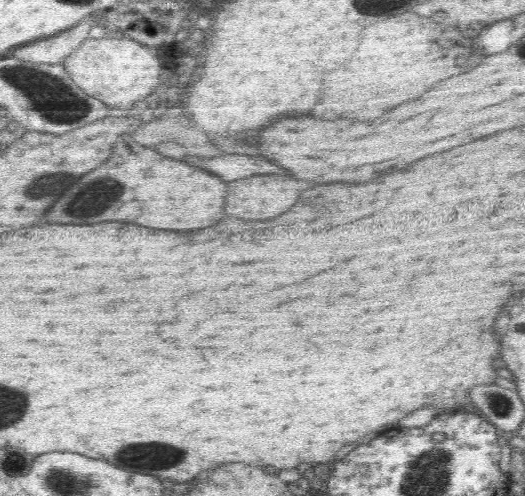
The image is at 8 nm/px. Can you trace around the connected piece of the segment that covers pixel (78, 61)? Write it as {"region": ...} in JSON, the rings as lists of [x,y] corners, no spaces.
{"region":[[[85,39],[65,60],[64,67],[71,80],[92,98],[117,110],[127,110],[146,99],[157,88],[163,73],[164,59],[139,42],[130,40]]]}

